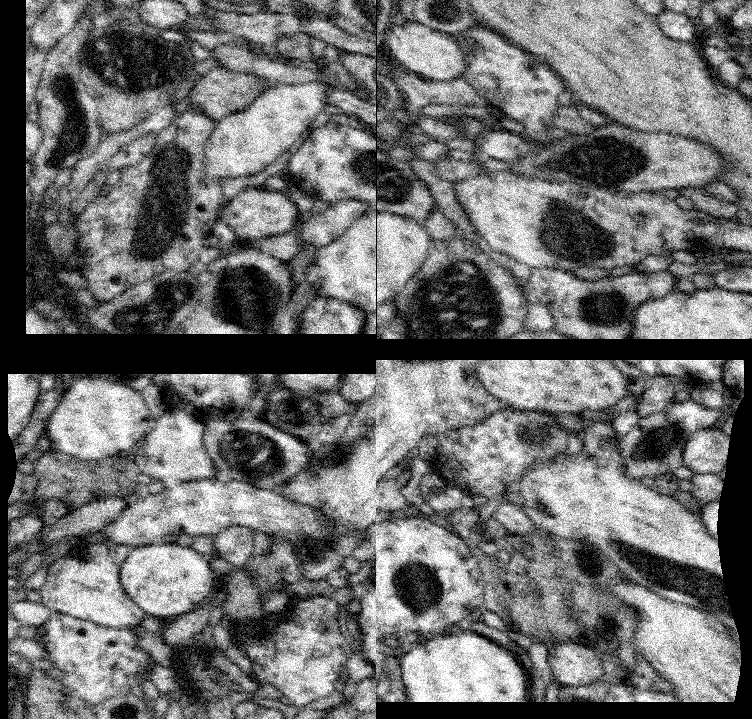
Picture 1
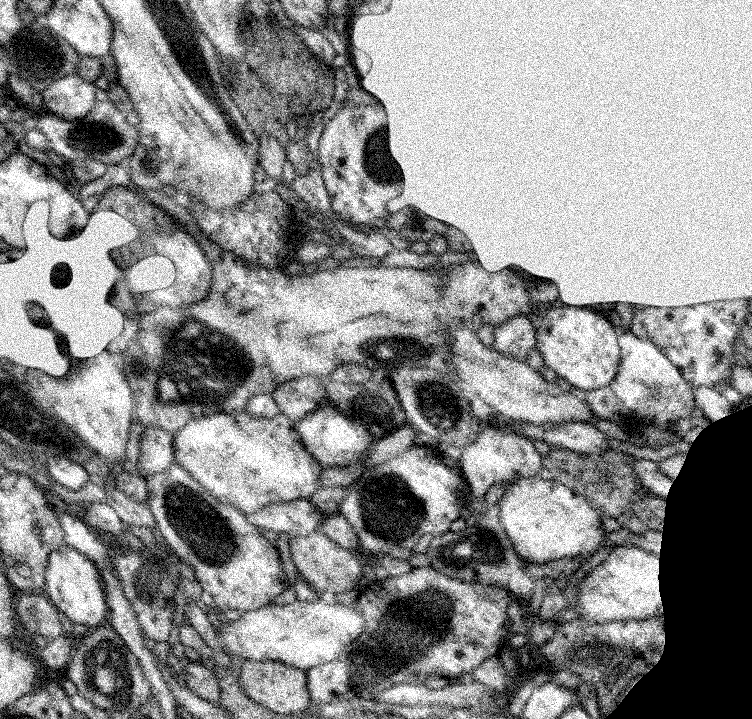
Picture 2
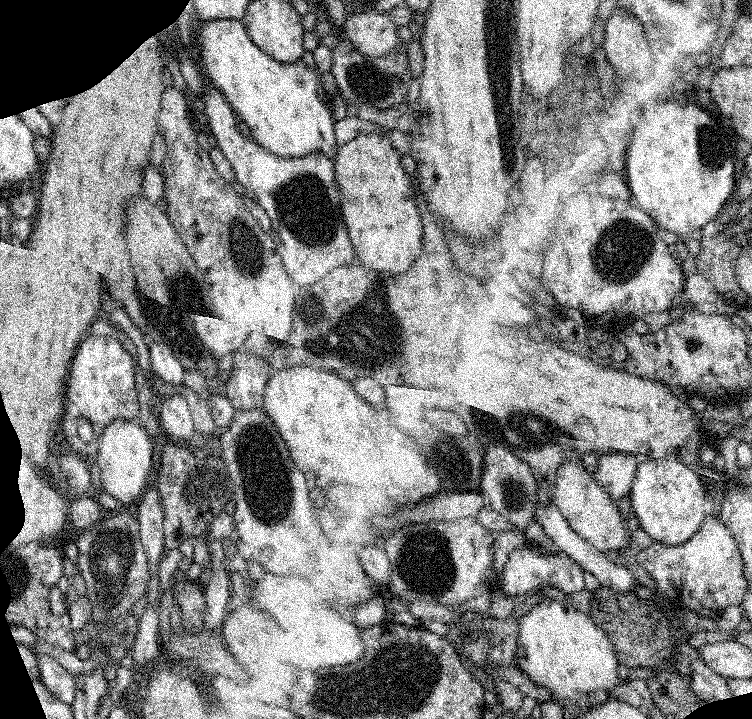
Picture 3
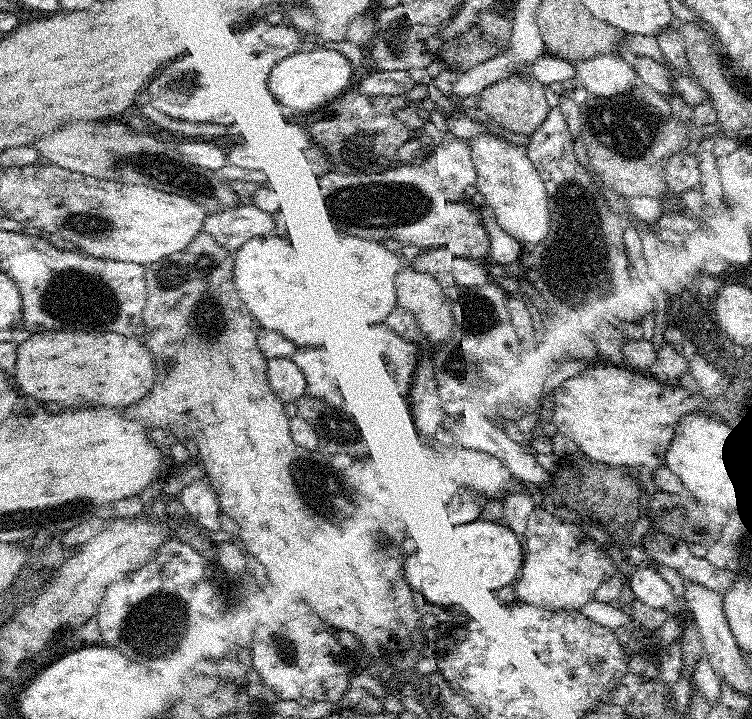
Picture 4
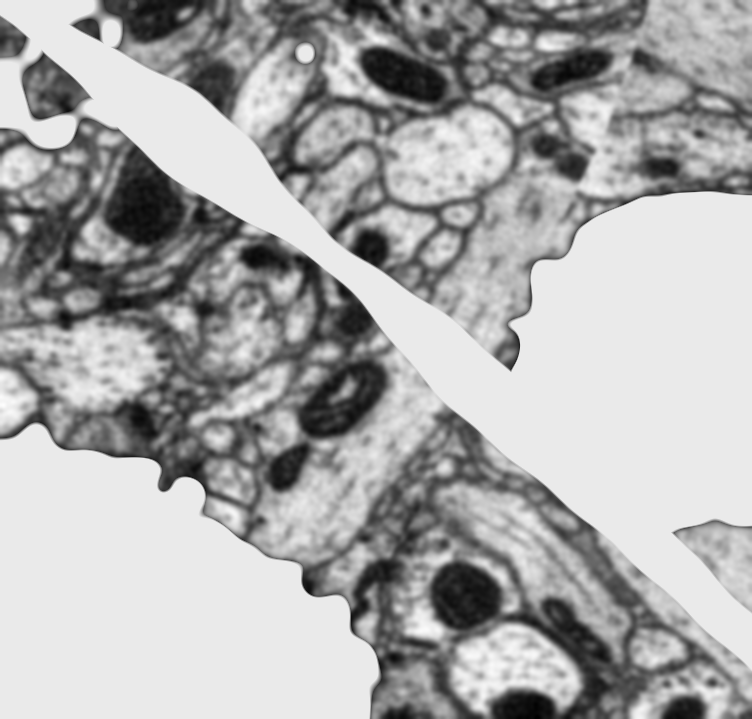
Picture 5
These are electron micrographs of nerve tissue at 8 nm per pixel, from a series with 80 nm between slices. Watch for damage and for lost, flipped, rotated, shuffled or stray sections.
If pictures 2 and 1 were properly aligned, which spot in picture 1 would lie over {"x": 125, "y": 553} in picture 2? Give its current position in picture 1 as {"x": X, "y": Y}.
{"x": 409, "y": 111}

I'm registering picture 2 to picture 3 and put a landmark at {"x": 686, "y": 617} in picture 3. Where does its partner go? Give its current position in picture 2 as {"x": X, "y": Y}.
{"x": 647, "y": 441}

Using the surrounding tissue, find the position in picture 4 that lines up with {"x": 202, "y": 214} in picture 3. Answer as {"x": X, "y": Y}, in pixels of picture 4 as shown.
{"x": 53, "y": 196}

